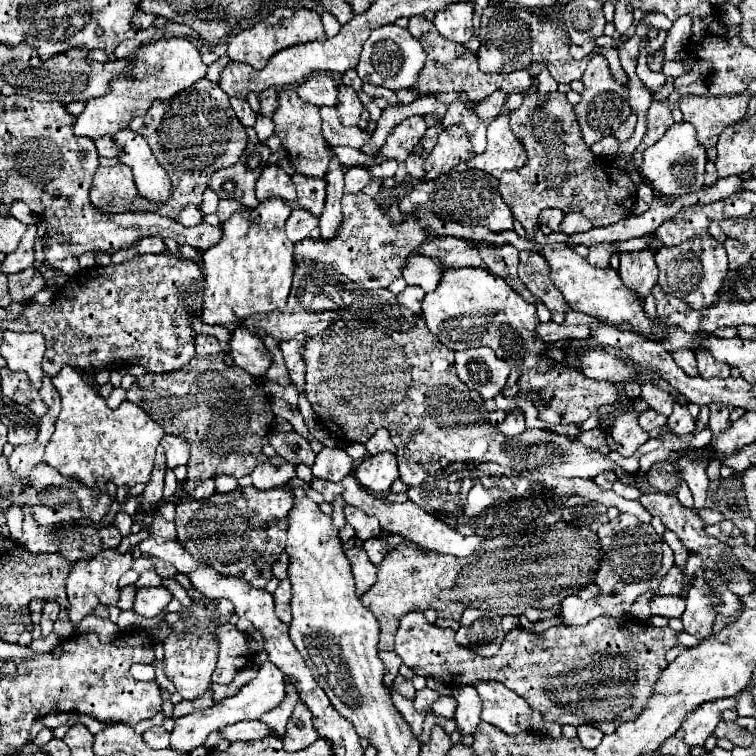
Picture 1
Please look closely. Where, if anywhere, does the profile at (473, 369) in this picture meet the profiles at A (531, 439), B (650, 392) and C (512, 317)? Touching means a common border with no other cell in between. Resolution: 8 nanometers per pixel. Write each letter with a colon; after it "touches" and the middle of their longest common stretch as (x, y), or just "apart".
A: touches (465, 383)
B: apart
C: touches (490, 349)

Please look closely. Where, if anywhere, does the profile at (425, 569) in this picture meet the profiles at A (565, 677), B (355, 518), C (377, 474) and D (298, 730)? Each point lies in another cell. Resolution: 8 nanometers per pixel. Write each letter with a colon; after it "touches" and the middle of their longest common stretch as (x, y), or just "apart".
A: touches (399, 623)
B: apart
C: apart
D: apart

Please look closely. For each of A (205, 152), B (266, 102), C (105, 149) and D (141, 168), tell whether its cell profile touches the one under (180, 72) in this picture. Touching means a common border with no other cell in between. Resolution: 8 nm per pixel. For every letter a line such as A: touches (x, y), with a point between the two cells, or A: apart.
A: touches (163, 99)
B: apart
C: touches (102, 137)
D: touches (119, 131)

